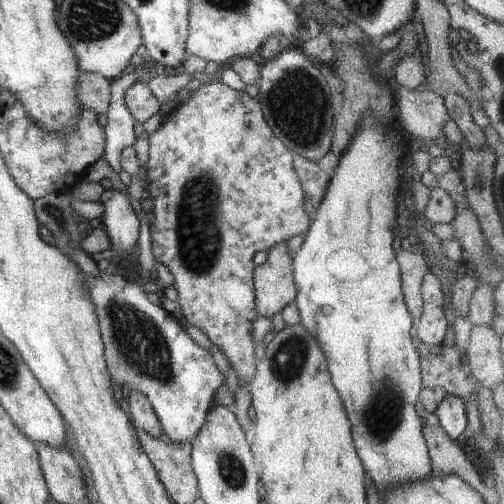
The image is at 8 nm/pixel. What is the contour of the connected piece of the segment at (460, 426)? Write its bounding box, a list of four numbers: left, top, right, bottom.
[435,395,467,441]

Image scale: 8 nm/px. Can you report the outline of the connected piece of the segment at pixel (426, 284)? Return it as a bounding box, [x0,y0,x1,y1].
[417,272,447,346]

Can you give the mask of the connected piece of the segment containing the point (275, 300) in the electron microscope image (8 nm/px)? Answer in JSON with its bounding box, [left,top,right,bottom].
[253,244,297,318]

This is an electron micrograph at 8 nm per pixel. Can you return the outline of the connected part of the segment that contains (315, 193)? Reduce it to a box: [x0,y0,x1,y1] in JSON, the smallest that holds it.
[293,155,330,209]

